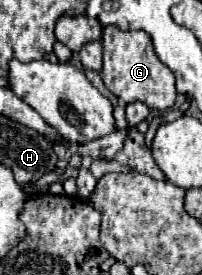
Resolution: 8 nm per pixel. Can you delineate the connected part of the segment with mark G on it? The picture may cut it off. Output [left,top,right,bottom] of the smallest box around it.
[102,26,176,110]

